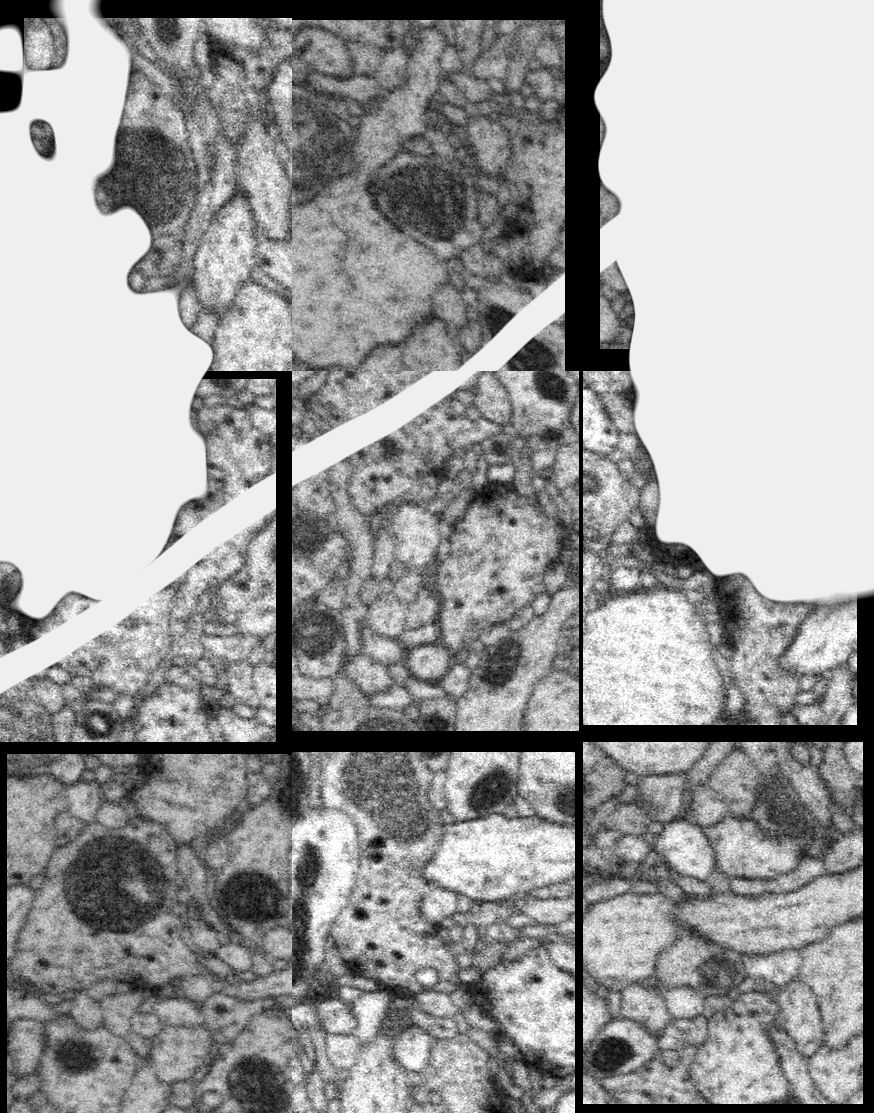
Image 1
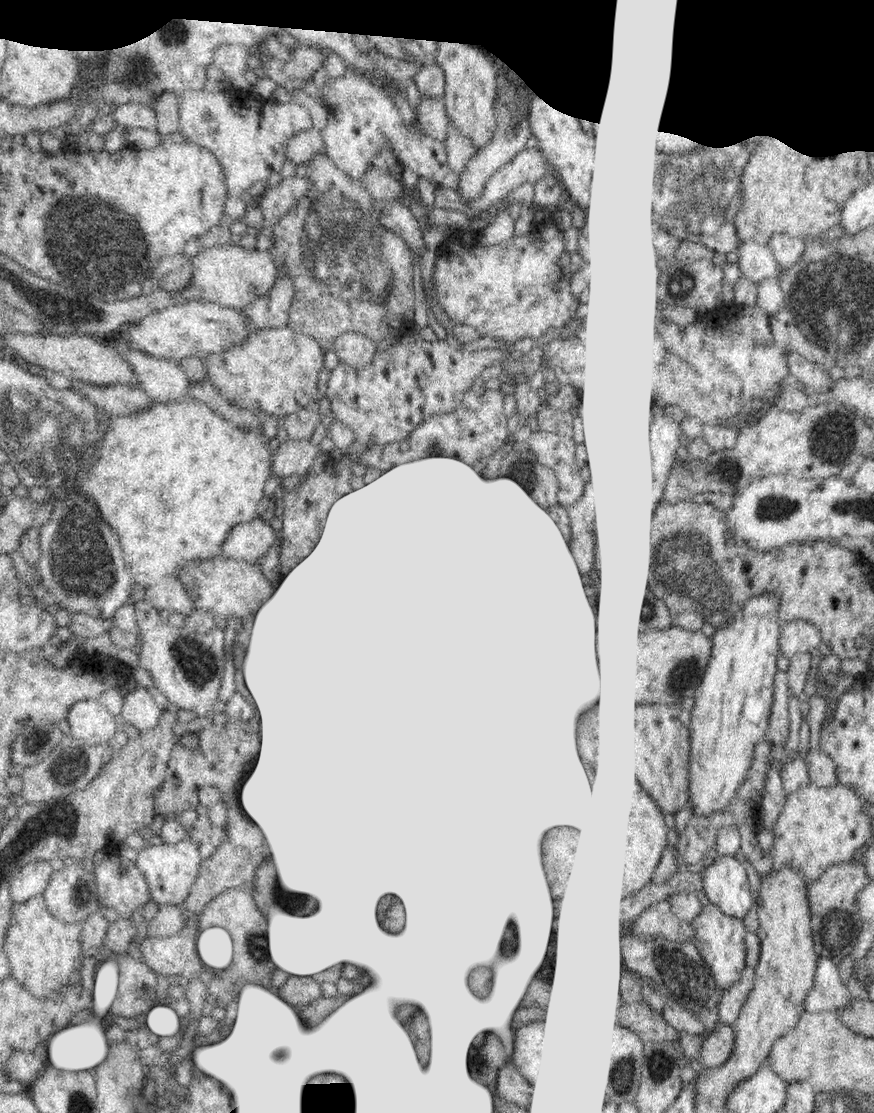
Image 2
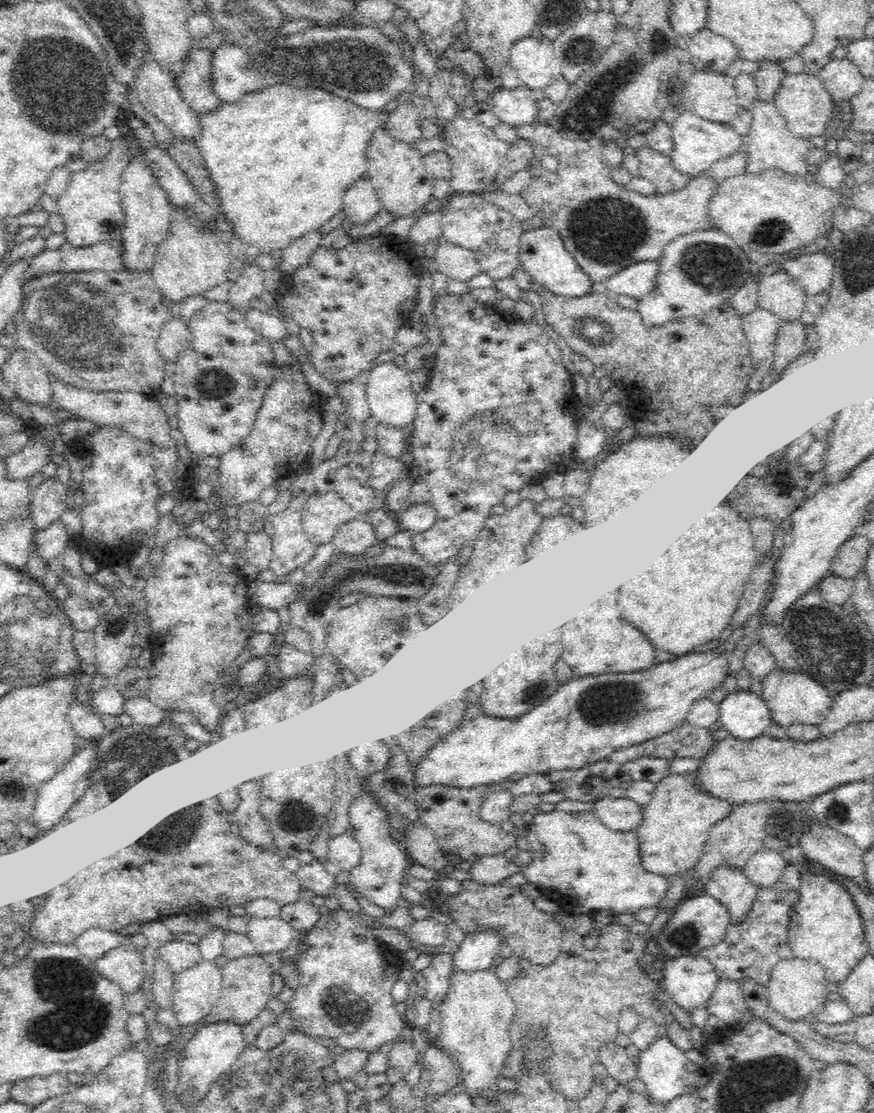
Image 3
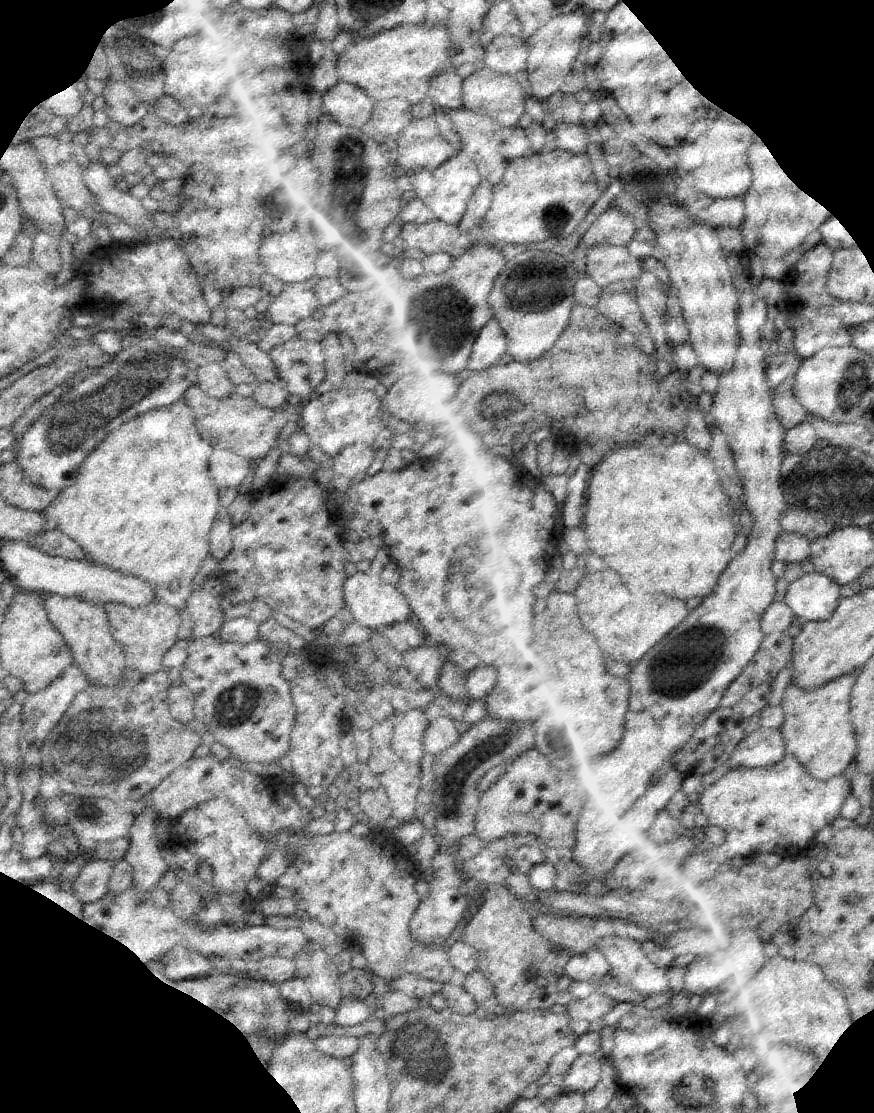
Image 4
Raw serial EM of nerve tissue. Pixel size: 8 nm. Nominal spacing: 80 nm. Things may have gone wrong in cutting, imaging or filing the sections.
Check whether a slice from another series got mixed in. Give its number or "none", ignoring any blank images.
none

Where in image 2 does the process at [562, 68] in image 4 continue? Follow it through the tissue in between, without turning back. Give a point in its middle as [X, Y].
[118, 1076]

